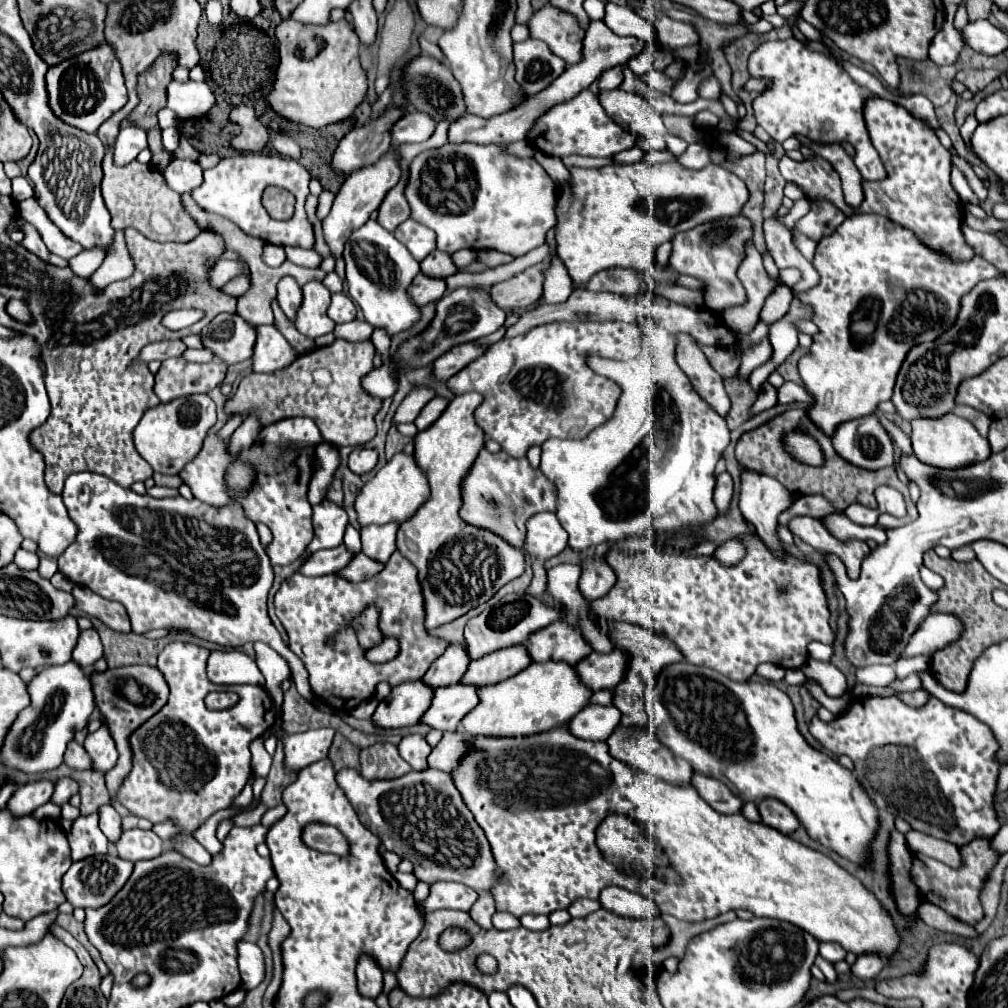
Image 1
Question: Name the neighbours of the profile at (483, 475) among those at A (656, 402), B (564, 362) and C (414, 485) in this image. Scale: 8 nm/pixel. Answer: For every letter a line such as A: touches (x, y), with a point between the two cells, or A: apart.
A: touches (553, 486)
B: touches (512, 456)
C: apart

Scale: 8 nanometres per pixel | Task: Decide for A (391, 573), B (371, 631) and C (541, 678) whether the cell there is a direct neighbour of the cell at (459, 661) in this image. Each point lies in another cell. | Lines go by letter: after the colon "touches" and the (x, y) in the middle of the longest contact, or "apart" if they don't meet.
A: touches (434, 661)
B: apart
C: apart

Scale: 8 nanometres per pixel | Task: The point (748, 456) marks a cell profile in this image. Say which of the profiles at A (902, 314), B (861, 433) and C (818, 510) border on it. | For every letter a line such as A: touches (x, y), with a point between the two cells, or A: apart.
A: touches (816, 424)
B: touches (851, 463)
C: touches (822, 497)

